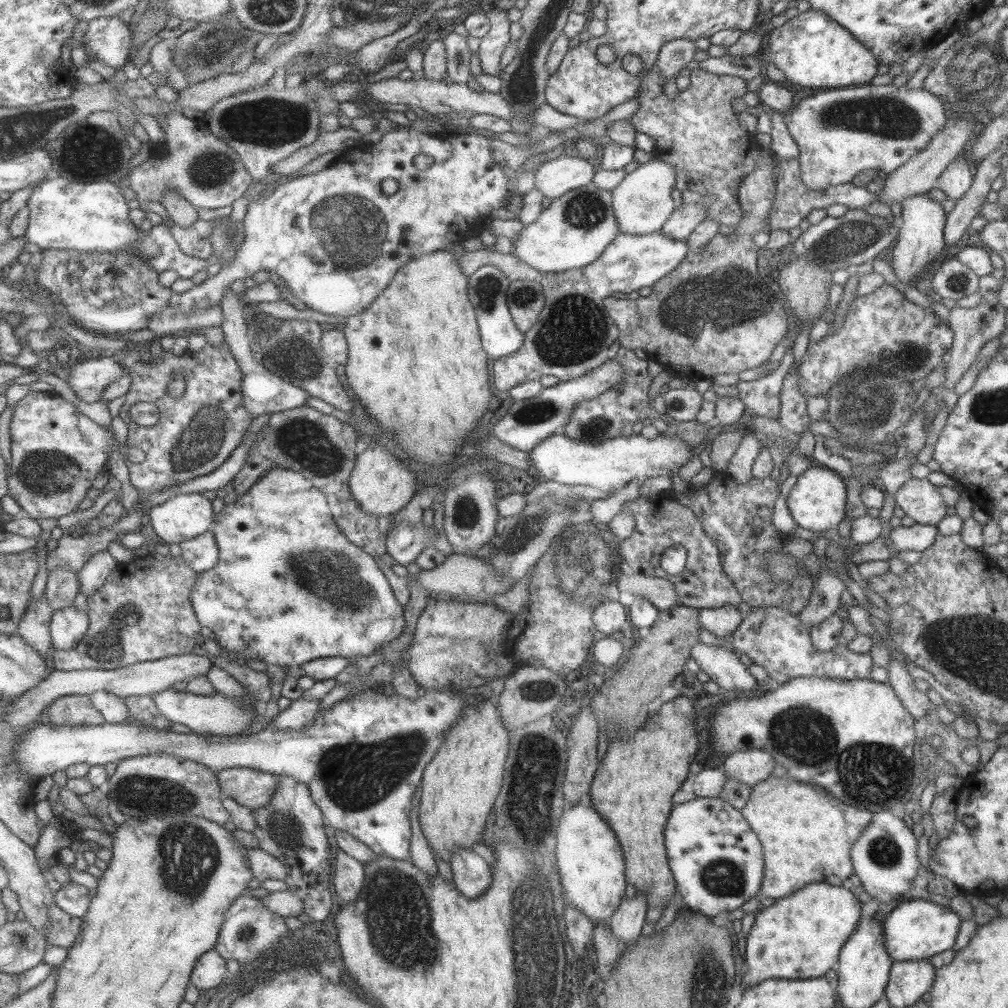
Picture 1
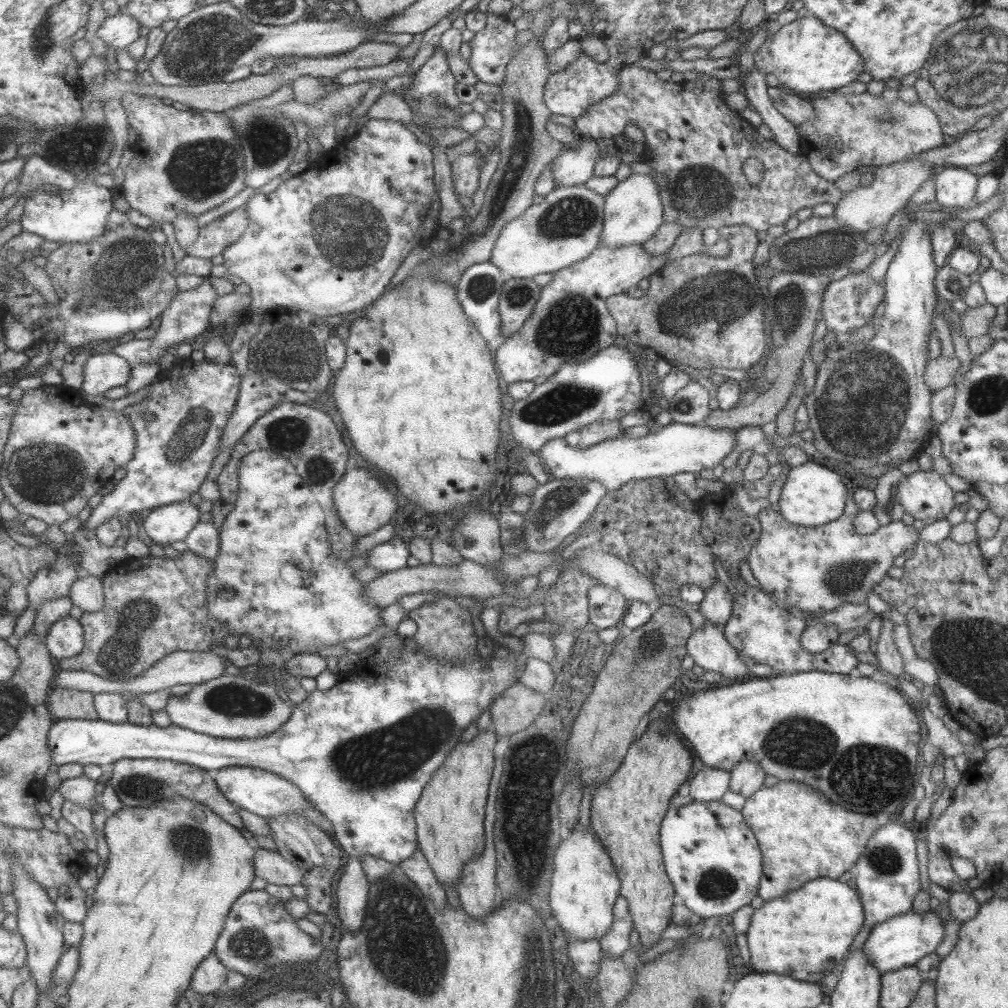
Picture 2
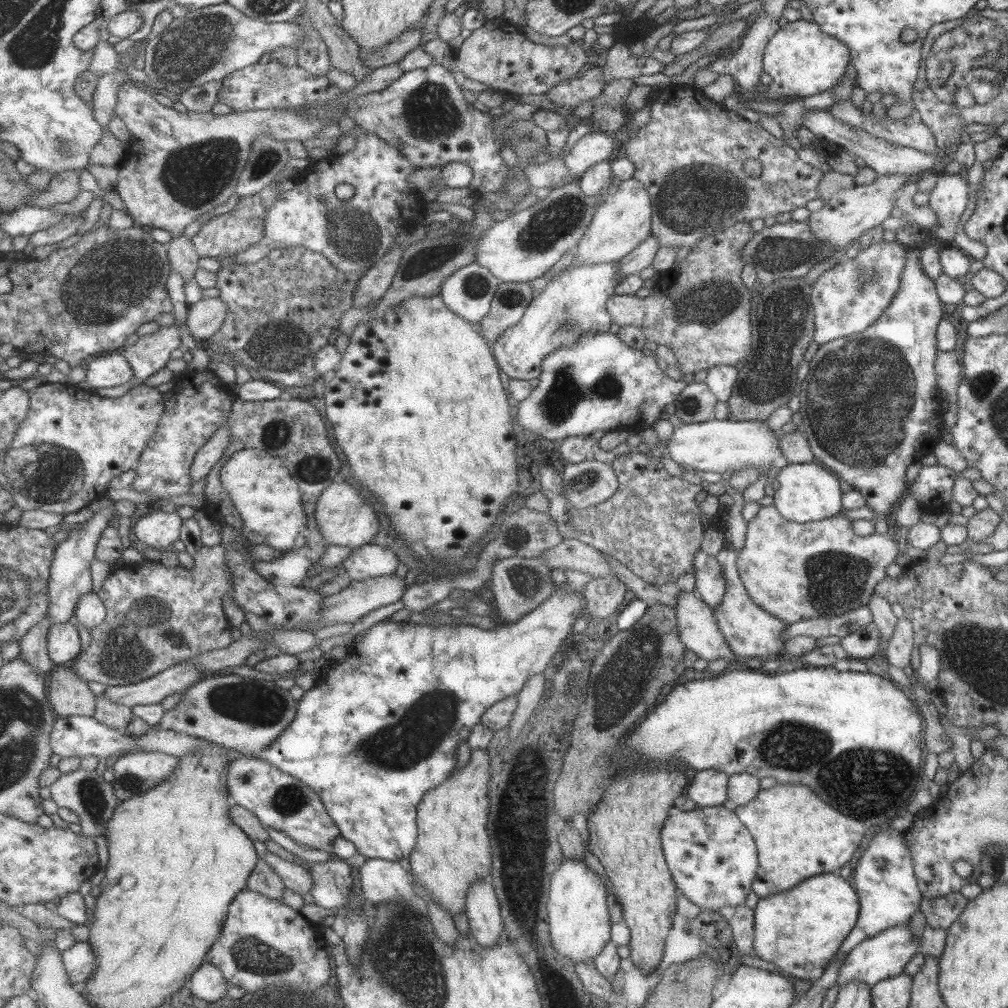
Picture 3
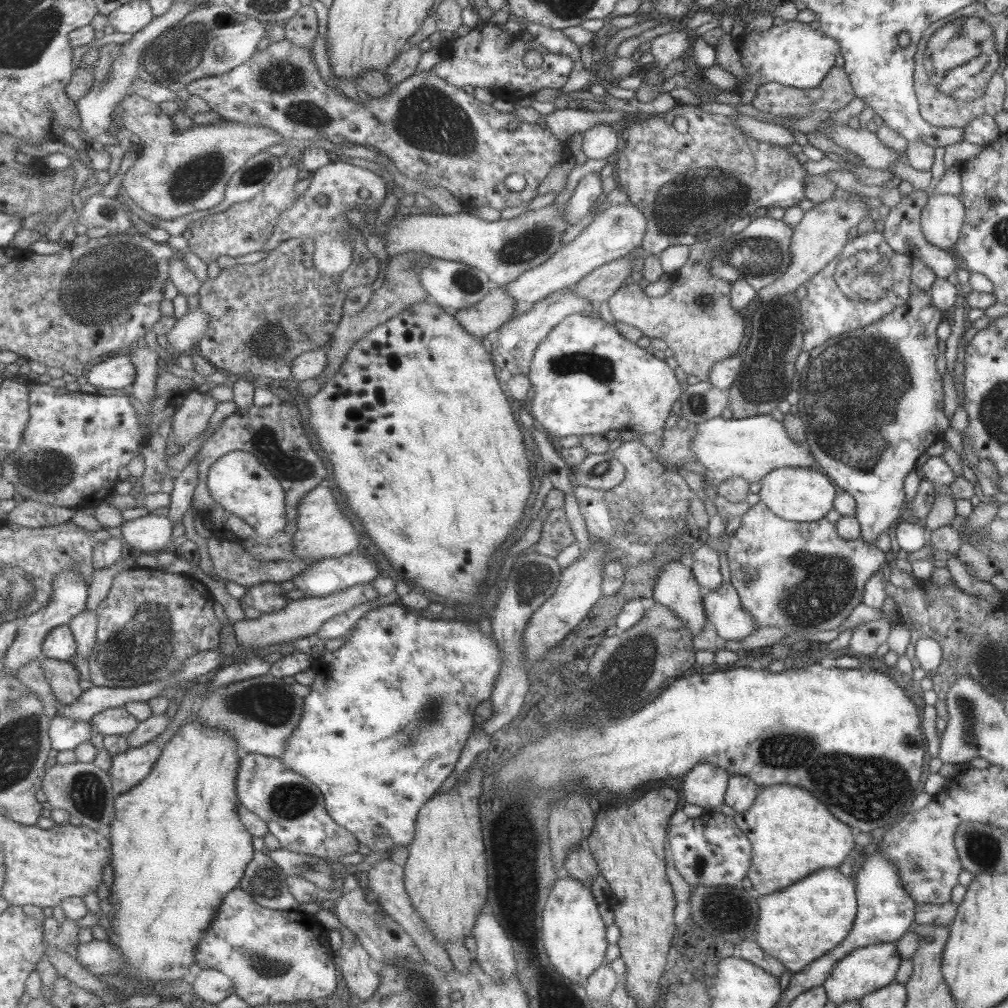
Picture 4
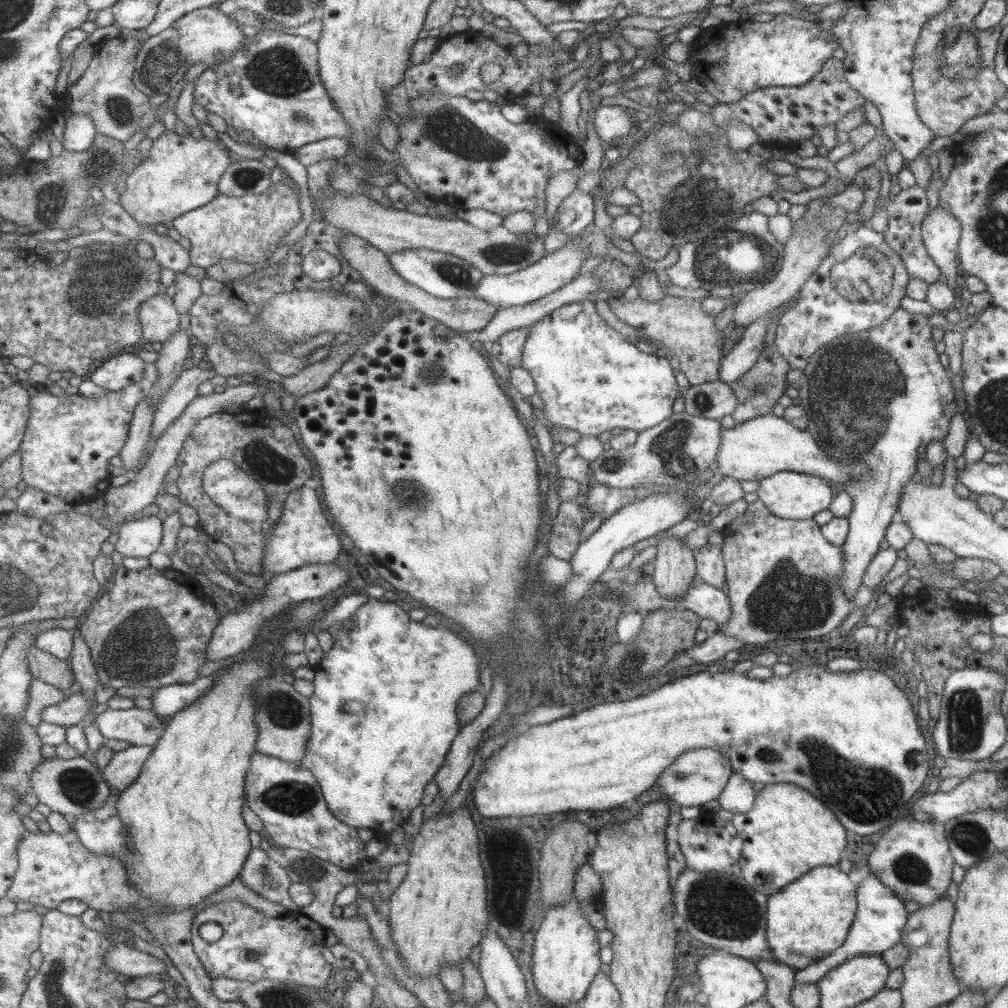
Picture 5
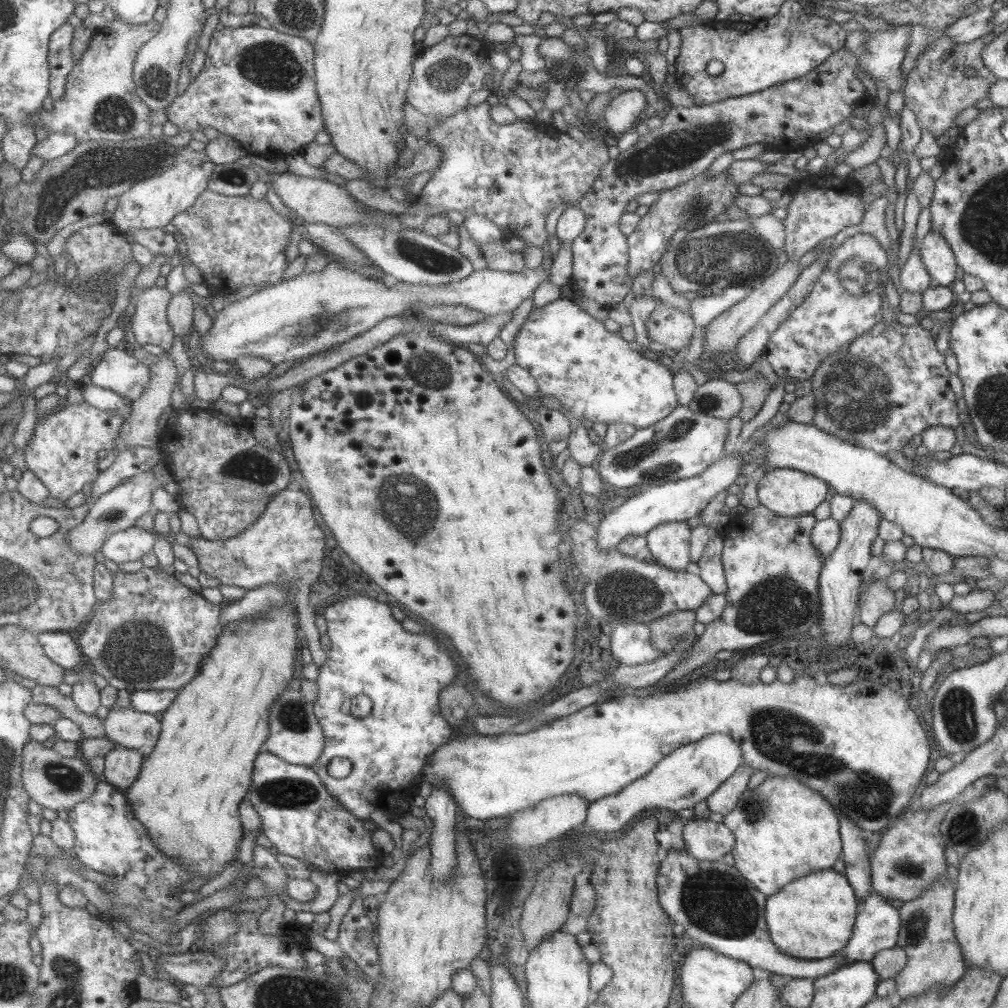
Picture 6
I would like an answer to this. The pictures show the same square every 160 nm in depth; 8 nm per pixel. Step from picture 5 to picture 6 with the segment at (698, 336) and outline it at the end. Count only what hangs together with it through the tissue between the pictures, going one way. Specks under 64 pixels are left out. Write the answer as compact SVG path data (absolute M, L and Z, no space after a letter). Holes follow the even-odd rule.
M670 304L655 305L646 320L649 340L674 351L690 344L695 328L687 311L673 308Z

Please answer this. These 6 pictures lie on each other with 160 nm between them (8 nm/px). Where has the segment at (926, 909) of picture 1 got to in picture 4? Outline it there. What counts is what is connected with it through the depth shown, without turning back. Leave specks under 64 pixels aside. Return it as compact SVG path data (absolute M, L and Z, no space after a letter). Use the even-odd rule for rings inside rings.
M880 942L856 948L834 964L822 987L829 1002L833 1002L837 1007L848 1000L858 1000L870 992L887 986L893 981L900 962L894 942Z

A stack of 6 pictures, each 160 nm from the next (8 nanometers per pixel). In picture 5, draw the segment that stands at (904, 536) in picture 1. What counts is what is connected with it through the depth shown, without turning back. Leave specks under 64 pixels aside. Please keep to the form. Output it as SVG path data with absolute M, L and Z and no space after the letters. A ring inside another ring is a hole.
M757 499L748 504L745 512L719 532L723 540L720 549L724 562L724 584L727 584L730 615L723 624L717 626L715 633L734 636L743 645L763 644L777 638L790 638L797 642L833 632L852 610L851 600L844 597L838 585L842 571L840 546L829 544L821 536L820 526L813 519L777 518Z

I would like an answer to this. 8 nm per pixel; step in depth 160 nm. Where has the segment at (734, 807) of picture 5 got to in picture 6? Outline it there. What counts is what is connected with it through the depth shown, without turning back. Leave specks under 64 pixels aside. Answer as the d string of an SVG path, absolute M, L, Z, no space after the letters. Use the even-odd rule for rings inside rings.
M741 763L731 776L728 776L709 796L704 798L705 804L710 812L718 812L724 815L729 812L737 797L749 782L749 776L754 770L749 766Z

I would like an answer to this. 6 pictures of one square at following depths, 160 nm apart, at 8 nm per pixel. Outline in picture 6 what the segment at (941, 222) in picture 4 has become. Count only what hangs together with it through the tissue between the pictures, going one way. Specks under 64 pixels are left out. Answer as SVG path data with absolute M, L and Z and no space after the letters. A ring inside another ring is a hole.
M929 230L919 245L919 254L931 280L935 280L939 286L951 287L956 280L957 265L952 250L942 236Z

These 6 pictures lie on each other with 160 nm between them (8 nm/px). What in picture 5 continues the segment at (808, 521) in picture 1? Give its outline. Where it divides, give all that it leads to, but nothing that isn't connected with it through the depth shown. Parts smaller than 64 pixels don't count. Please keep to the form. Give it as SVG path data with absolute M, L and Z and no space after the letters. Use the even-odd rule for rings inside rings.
M775 472L757 483L756 494L759 502L773 513L773 516L782 519L813 518L815 513L828 509L832 500L831 496L833 496L827 481L818 476L805 475L800 472Z

